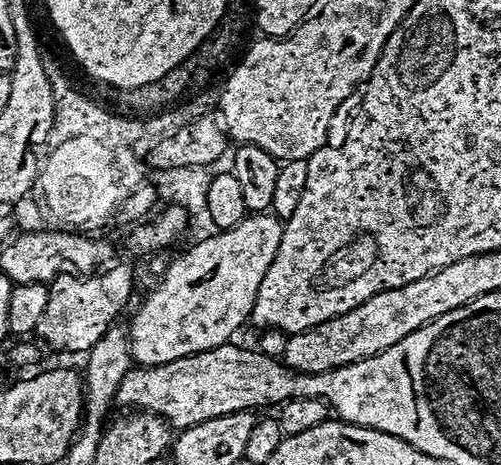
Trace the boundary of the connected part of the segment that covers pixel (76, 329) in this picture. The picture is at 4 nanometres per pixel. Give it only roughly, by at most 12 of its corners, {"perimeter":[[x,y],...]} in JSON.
{"perimeter":[[126,265],[49,282],[36,337],[85,355],[130,301]]}

